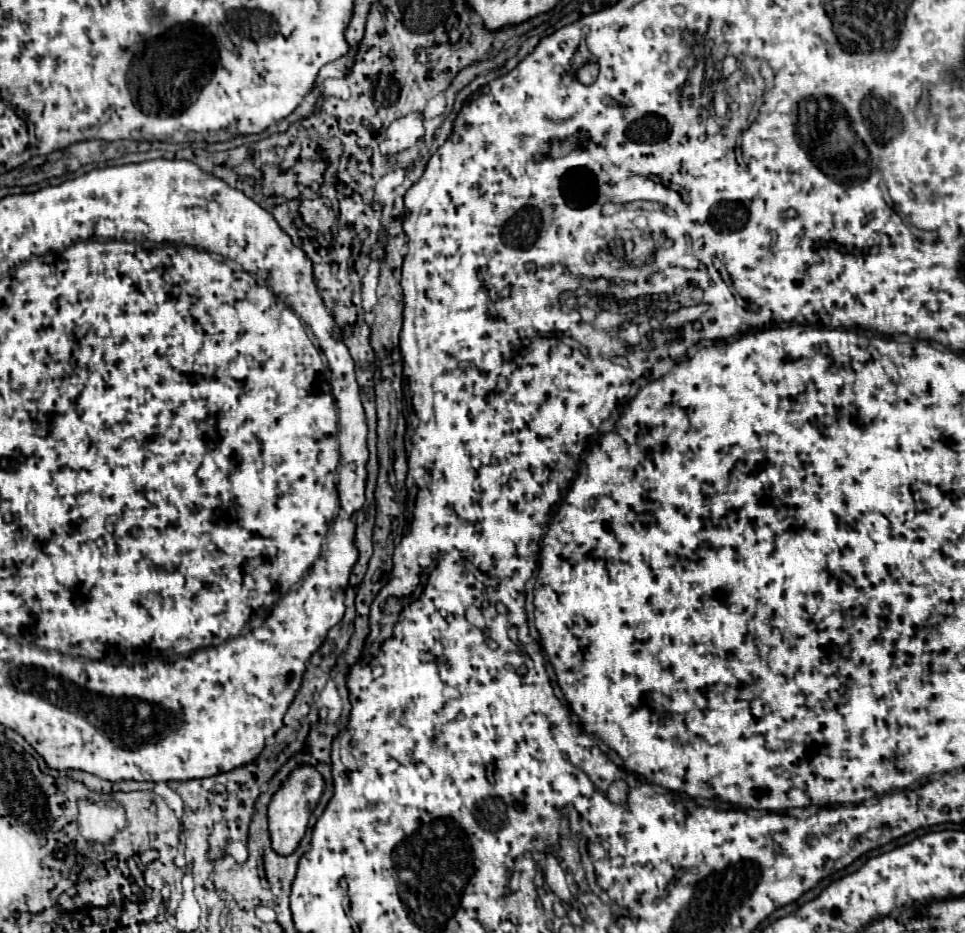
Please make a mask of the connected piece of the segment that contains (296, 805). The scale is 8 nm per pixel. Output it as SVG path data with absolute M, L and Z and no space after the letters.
M301 766L285 780L281 790L273 796L269 804L269 834L271 834L271 846L277 854L293 854L297 850L299 842L305 836L309 816L323 794L323 788L325 788L323 776L311 766Z

